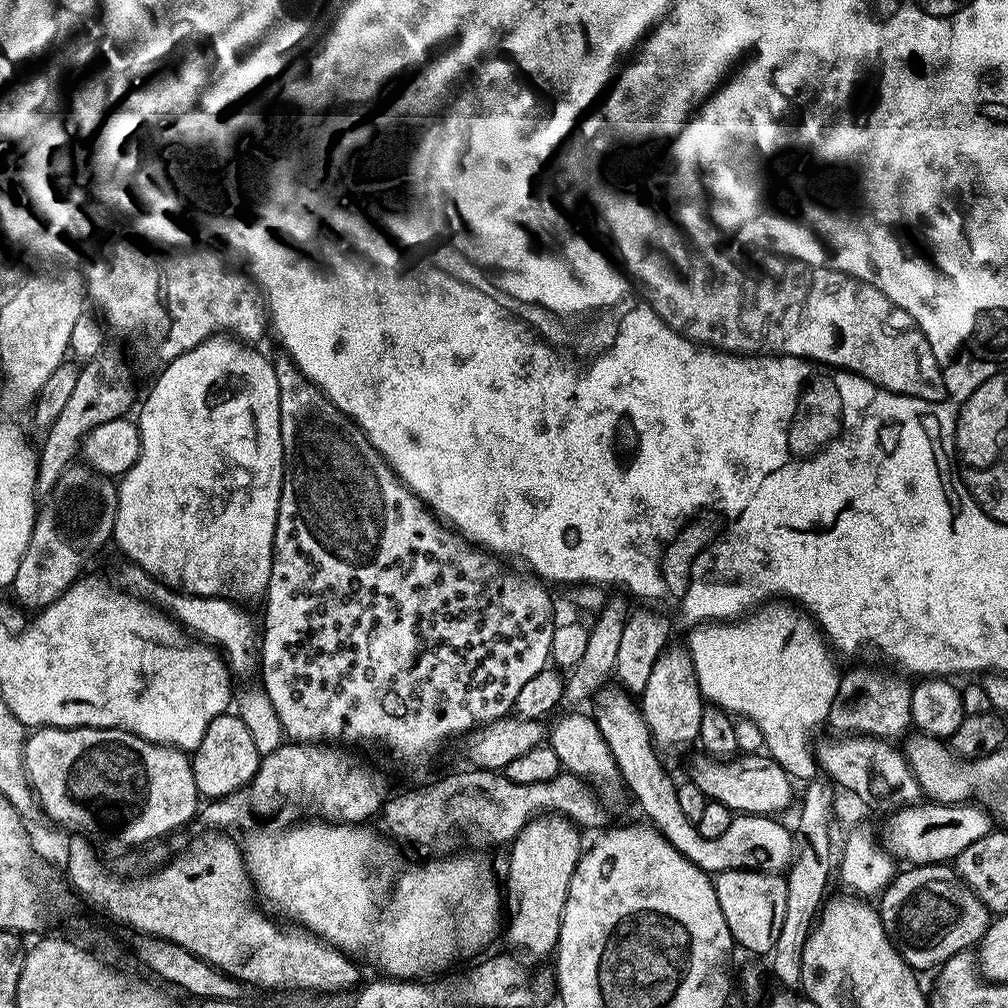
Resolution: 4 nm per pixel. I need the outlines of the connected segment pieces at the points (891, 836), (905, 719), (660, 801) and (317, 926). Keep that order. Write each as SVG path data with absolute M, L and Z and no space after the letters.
M921 802L912 804L909 808L900 808L898 811L891 813L887 817L888 820L888 840L886 839L886 847L893 857L899 858L901 861L907 862L909 865L915 866L918 864L942 864L945 862L955 861L958 854L962 854L962 850L966 850L966 846L970 846L970 842L978 842L978 838L982 838L987 832L993 831L994 820L991 815L979 803L965 802L963 804L937 804L935 802Z
M876 668L845 671L840 677L838 694L834 694L834 706L830 706L827 727L832 727L831 731L836 734L863 734L889 742L899 741L913 727L910 714L912 684L903 675L895 675L879 672Z
M605 686L596 693L595 704L594 719L596 725L598 730L602 730L602 738L606 738L606 746L610 746L610 754L614 754L614 762L618 762L620 776L624 779L627 791L630 796L636 799L637 806L644 811L643 819L652 827L657 828L666 838L666 842L670 842L670 846L674 846L674 850L681 852L686 859L694 862L694 866L698 866L709 874L719 874L730 870L780 874L791 865L794 855L793 829L789 825L787 828L786 825L779 824L779 819L771 816L736 814L733 815L729 828L722 833L722 838L702 838L702 834L698 834L695 824L692 824L690 818L686 818L686 814L682 811L682 805L679 804L676 793L677 781L672 780L671 774L664 769L664 764L660 761L662 759L661 753L652 742L652 735L648 733L648 727L644 721L644 716L640 713L637 701L619 686Z
M316 818L307 822L276 830L280 832L264 832L242 848L244 864L259 899L265 905L268 903L267 907L277 917L285 916L288 919L285 921L307 928L349 957L369 960L388 978L404 978L412 972L436 972L454 963L459 956L482 951L495 936L501 935L502 888L482 857L432 858L429 864L406 869L392 888L392 875L396 872L392 862L396 854L393 845L379 831L370 832L368 827L355 824L321 822Z

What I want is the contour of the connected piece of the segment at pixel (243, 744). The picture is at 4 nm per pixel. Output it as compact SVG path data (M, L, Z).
M225 714L214 718L214 722L206 726L206 734L202 734L202 742L198 742L190 759L197 793L201 797L208 796L204 798L219 798L234 794L240 788L247 788L262 757L254 746L253 735L247 730L242 718L235 714Z

